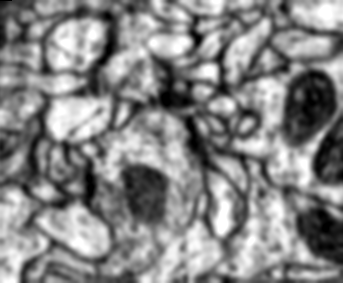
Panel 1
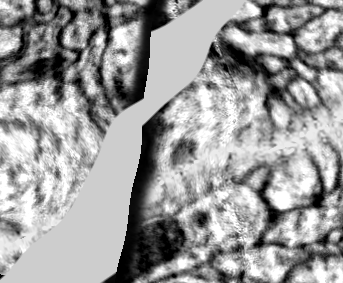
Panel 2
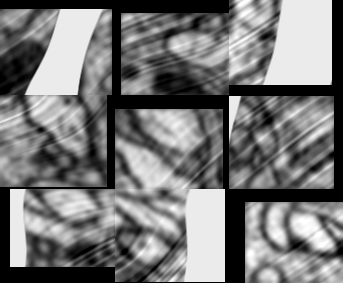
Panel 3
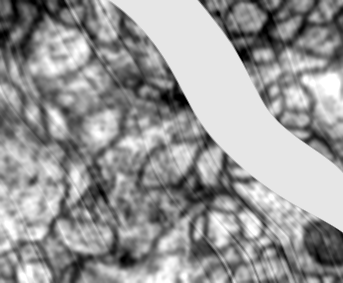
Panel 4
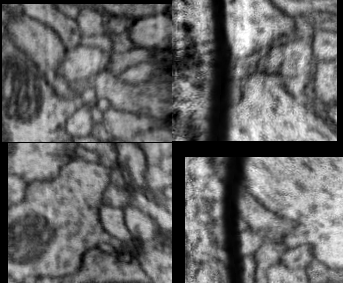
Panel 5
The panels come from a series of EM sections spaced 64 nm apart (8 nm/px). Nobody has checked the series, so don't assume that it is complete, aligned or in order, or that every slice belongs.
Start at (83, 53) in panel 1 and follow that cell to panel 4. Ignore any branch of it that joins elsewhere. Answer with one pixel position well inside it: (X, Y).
(56, 48)

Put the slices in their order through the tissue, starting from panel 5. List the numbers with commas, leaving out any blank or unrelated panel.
5, 4, 3, 2, 1

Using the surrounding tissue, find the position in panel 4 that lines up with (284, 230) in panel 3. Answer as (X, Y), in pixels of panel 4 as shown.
(245, 221)

